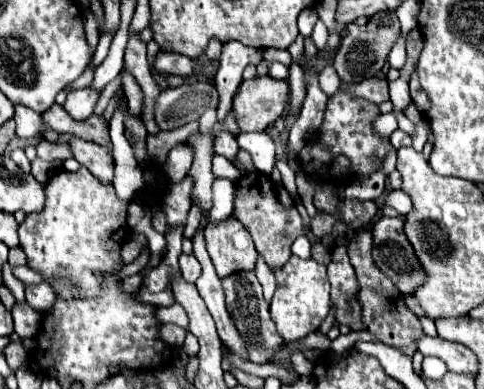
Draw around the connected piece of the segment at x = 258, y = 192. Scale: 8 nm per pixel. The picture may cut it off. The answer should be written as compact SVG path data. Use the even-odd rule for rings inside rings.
M245 173L239 183L235 183L235 203L233 217L239 219L257 241L257 253L265 259L271 269L283 267L291 257L291 243L303 231L301 215L297 207L283 207L277 199L277 185L263 173Z

